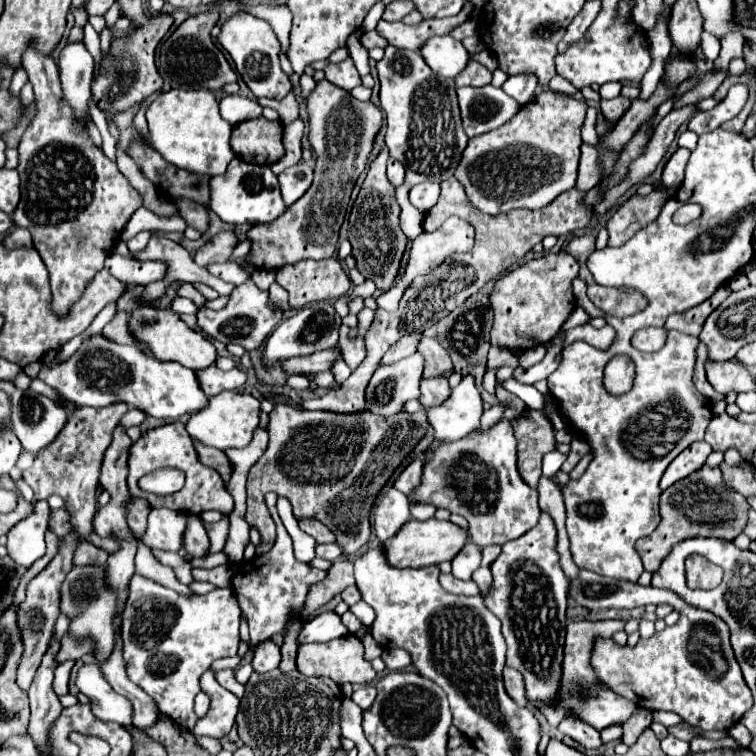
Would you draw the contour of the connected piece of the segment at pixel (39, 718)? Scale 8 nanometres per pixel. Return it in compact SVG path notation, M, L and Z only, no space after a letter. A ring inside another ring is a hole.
M52 636L48 652L42 658L42 664L30 684L28 690L28 698L30 698L30 708L32 708L32 716L30 716L30 734L36 740L36 744L40 746L40 750L46 750L46 732L50 728L50 724L56 720L56 716L62 710L62 704L58 700L58 696L52 690L52 680L54 680L54 670L58 666L56 662L56 654L60 650L60 642L56 636Z

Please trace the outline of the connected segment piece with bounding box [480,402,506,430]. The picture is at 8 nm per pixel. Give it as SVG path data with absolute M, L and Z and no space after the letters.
M500 402L500 404L492 406L488 412L482 414L482 424L480 424L480 428L484 430L484 428L490 428L492 424L496 424L496 422L502 418L504 410L506 410L506 402Z

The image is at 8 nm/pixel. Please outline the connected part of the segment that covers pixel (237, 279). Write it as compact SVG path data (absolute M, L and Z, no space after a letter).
M224 262L223 264L210 264L206 266L206 270L218 278L222 278L224 282L230 282L232 284L242 284L248 280L248 274L244 274L244 270L240 270L234 262Z

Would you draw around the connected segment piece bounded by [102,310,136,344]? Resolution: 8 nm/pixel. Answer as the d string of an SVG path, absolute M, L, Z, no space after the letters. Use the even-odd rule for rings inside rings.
M118 310L116 316L104 326L102 334L104 334L108 340L114 340L114 342L118 342L118 344L136 344L134 338L130 336L128 328L126 328L126 318L128 318L128 314L126 314L124 310Z

